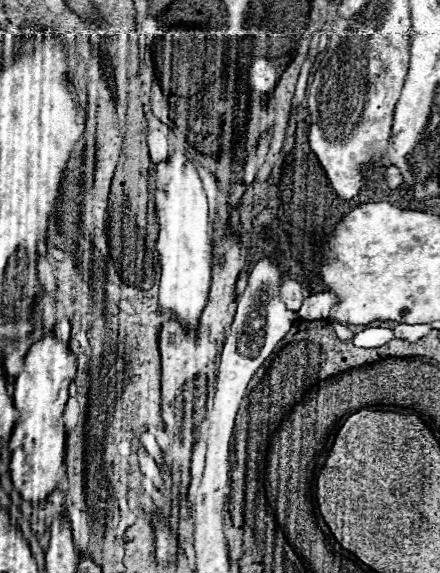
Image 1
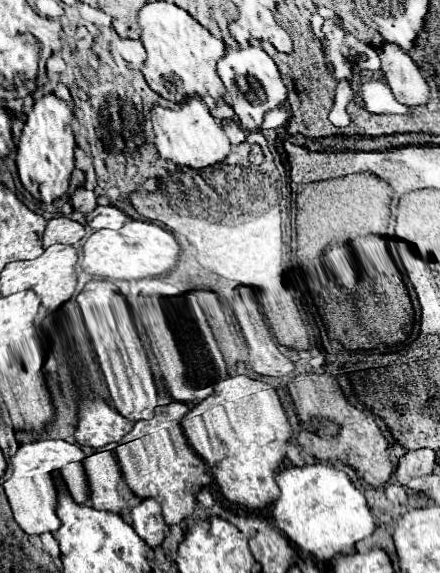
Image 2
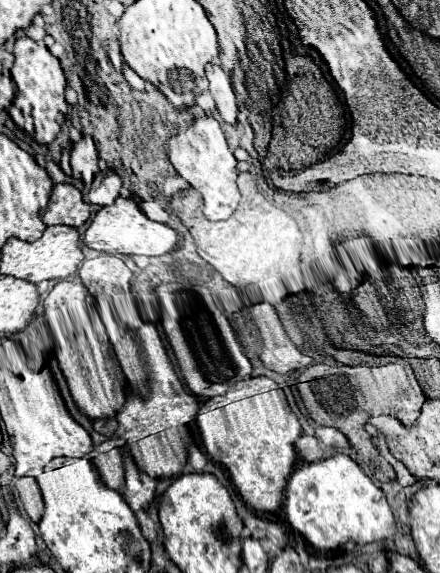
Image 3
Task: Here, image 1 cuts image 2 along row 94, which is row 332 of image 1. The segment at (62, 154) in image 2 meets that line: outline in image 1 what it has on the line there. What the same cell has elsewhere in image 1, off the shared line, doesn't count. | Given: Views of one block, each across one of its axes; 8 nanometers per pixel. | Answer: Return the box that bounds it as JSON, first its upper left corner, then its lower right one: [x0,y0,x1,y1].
[8,330,76,506]

